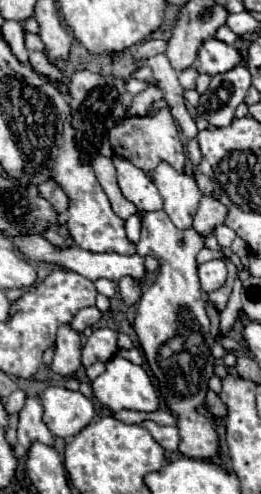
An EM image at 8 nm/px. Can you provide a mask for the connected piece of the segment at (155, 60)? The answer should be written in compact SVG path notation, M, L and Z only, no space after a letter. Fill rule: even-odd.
M156 54L152 58L146 60L146 64L152 68L154 72L154 80L158 82L158 86L164 90L164 98L176 118L176 122L180 124L182 132L186 138L196 138L198 134L198 128L194 124L194 118L190 116L190 112L186 110L186 104L184 104L184 90L178 82L178 74L172 70L170 62L168 62L168 56L166 54Z

